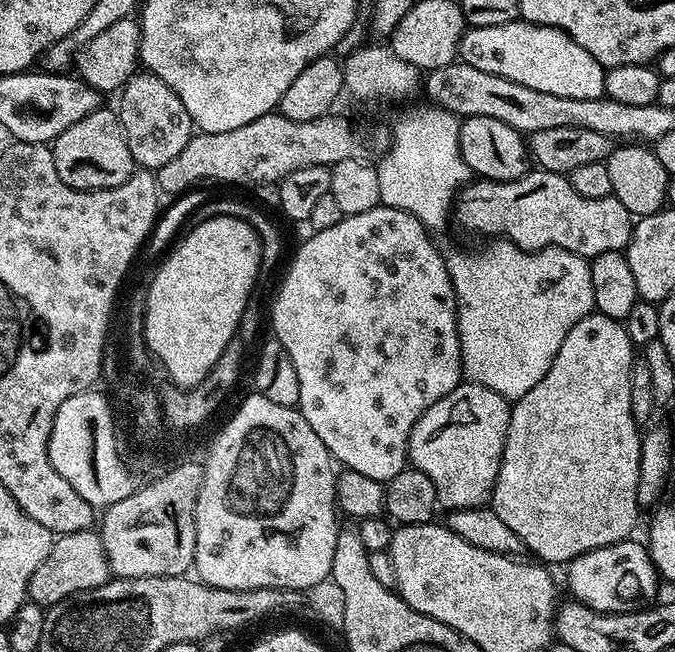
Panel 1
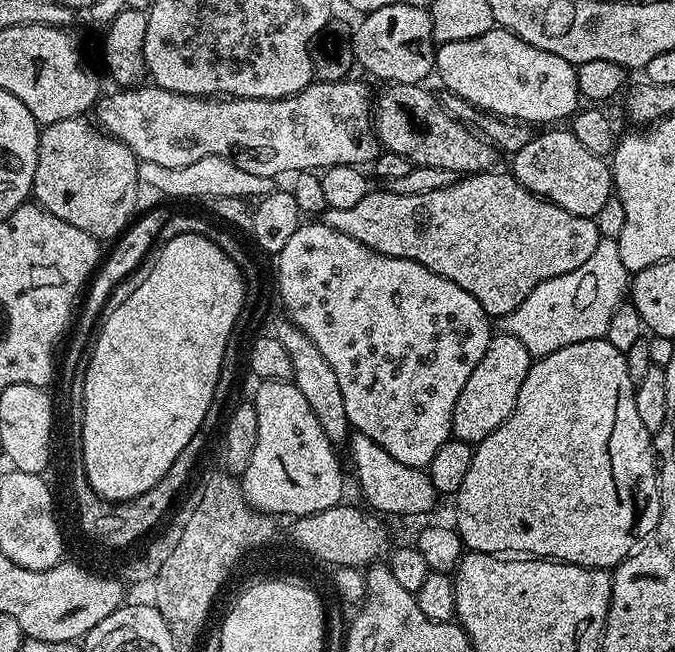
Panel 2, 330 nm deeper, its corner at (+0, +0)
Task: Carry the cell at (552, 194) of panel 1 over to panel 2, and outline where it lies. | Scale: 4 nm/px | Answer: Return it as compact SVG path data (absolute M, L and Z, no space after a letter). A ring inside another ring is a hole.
M500 171L464 174L442 190L430 190L430 194L369 190L362 202L347 210L325 208L322 222L329 230L362 242L369 253L418 262L426 266L426 270L453 280L458 288L466 290L466 294L480 303L489 318L503 318L526 302L536 284L578 270L578 266L594 254L602 237L593 217L570 214L543 196L526 190L507 171Z

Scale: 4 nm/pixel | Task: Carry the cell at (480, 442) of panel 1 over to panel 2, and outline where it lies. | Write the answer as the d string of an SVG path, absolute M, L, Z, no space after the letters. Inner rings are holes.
M507 334L493 335L486 346L486 354L482 354L482 362L474 366L474 374L470 374L466 386L462 386L462 394L458 394L452 419L452 436L475 446L494 434L494 430L510 418L518 402L518 390L522 390L522 382L526 382L526 374L533 363L534 357L528 353L526 346L522 346L522 342L518 342L518 338Z

